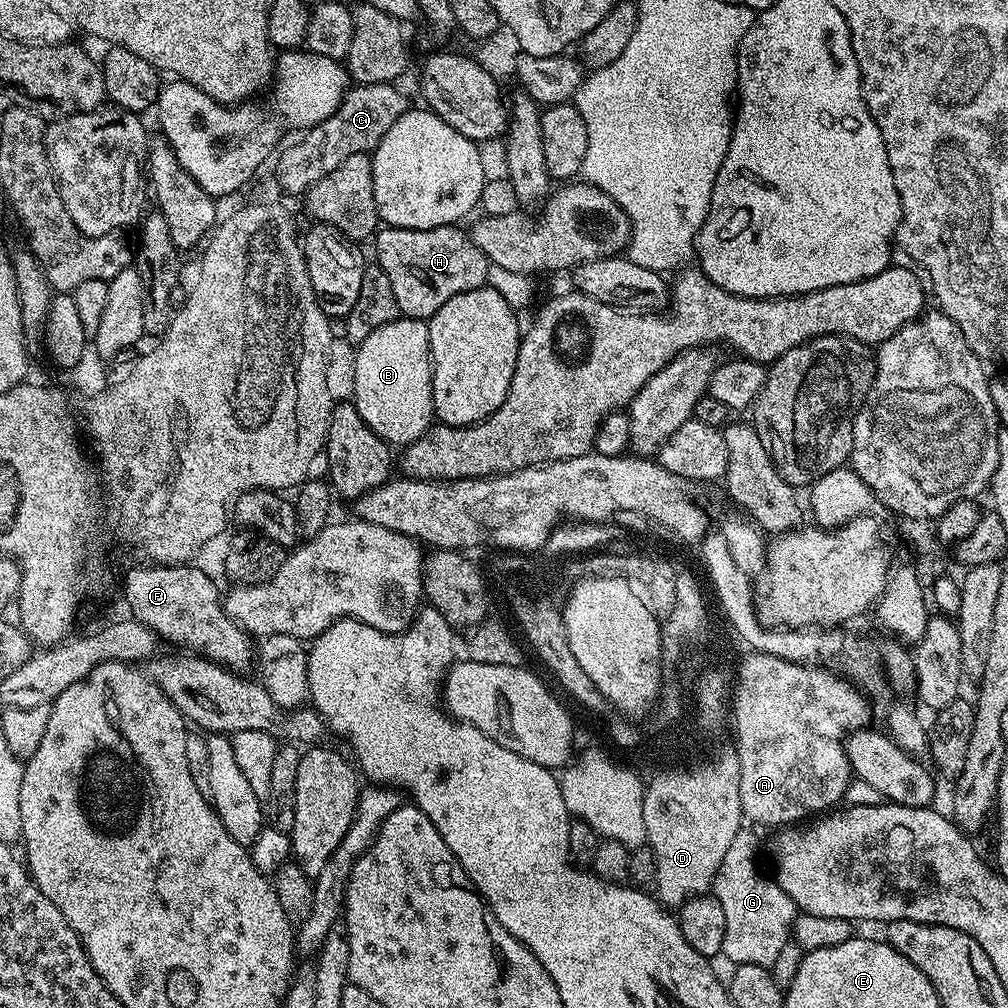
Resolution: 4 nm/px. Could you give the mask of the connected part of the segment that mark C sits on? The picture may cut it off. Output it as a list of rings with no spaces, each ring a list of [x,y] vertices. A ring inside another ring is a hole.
[[[395,83],[356,84],[347,89],[338,110],[321,124],[309,129],[283,131],[278,135],[275,160],[281,186],[292,194],[303,195],[326,174],[341,168],[346,158],[376,149],[386,130],[390,130],[390,126],[394,126],[410,107],[410,101],[396,87]]]

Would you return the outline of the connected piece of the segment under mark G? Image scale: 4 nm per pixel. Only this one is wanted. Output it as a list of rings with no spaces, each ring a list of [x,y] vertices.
[[[742,826],[734,836],[722,866],[716,872],[714,888],[726,913],[723,957],[727,957],[733,965],[762,965],[770,968],[778,958],[779,951],[790,942],[798,909],[775,879],[760,874],[754,860],[760,848],[760,838],[754,831],[751,827]]]

